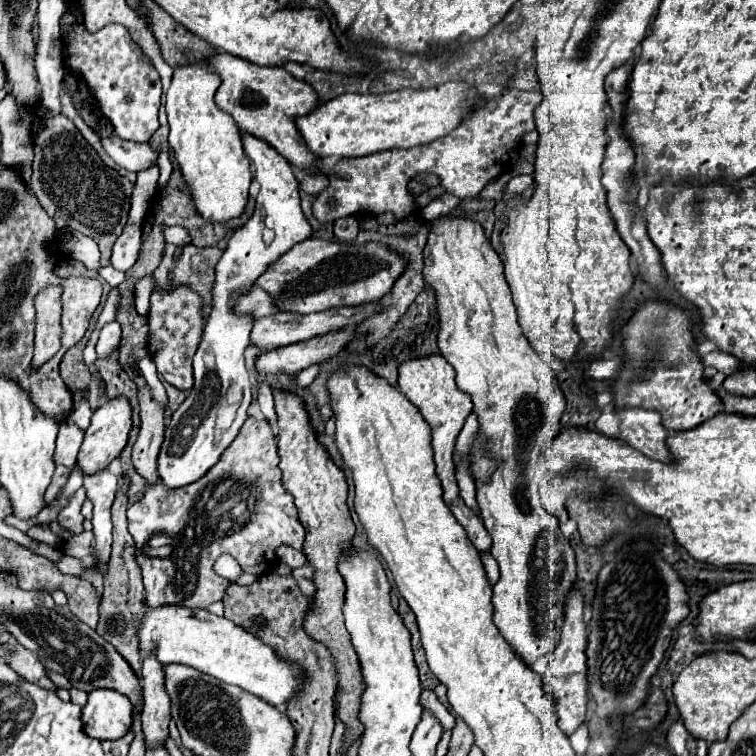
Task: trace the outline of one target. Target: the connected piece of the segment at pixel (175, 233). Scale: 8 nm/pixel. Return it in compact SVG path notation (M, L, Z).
M164 226L162 230L164 230L166 242L172 242L176 246L186 246L190 242L190 236L182 226Z

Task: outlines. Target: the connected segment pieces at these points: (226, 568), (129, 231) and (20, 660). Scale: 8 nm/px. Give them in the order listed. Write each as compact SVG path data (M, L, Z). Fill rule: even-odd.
M222 554L222 556L216 560L214 570L216 570L216 574L228 578L230 582L232 582L232 580L236 582L236 580L242 576L242 568L240 568L240 564L238 564L230 554Z
M126 226L120 238L116 240L112 248L112 258L110 264L116 270L130 270L138 258L142 245L142 227Z
M14 638L10 640L10 646L16 648L16 656L8 658L6 662L12 666L14 672L18 672L24 680L28 680L32 684L38 684L38 686L42 686L46 690L52 690L52 692L58 690L58 686L48 678L42 662L32 652L28 652L26 648L22 648Z

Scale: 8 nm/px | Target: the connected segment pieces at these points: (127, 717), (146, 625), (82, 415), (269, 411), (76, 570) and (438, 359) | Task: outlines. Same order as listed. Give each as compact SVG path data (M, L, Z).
M94 690L82 710L88 736L98 740L122 738L132 726L132 702L116 690Z
M142 602L142 618L140 618L140 626L138 626L138 648L140 648L140 656L156 656L156 660L160 664L184 664L184 666L192 666L208 676L214 676L218 680L222 680L224 684L234 684L240 686L242 690L266 700L268 704L276 706L276 708L284 708L284 704L298 692L300 682L302 682L302 670L290 662L280 660L274 650L270 646L266 646L262 640L258 640L256 636L252 636L250 632L242 630L238 624L234 624L228 618L220 618L216 614L212 614L206 608L186 608L182 604L164 604L158 608L150 608L146 602Z
M74 402L70 420L74 420L84 430L90 424L90 416L92 416L92 408L88 406L88 402Z
M262 384L258 390L258 408L262 412L262 416L266 418L266 422L276 430L276 412L274 412L274 398L272 398L272 390L268 384Z
M66 554L56 562L56 568L62 574L74 574L74 576L82 576L84 574L84 562L76 560L72 556L66 556Z
M430 354L426 358L412 358L412 360L406 360L406 362L398 364L398 388L400 388L400 392L404 396L408 396L414 406L418 406L420 414L424 416L424 420L432 428L432 450L434 450L436 474L438 474L440 482L442 482L442 488L444 488L444 502L452 510L454 518L464 526L470 542L478 550L486 552L486 550L490 550L490 544L492 544L490 534L486 532L482 520L458 496L458 484L456 484L456 478L454 478L454 470L456 470L456 464L454 464L456 436L462 430L466 416L472 412L472 400L466 392L462 392L456 386L454 376L456 376L454 368L440 354L438 356Z

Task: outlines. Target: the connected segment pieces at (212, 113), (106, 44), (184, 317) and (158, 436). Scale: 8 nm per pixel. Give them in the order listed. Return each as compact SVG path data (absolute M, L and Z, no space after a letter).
M186 66L174 70L174 78L166 94L170 126L168 140L188 184L190 198L206 222L228 222L238 218L248 204L248 188L252 182L250 160L242 150L240 130L214 102L218 86L220 76L212 70L204 66Z
M80 24L70 28L64 46L68 48L68 56L64 56L66 68L78 70L84 76L92 96L98 100L98 108L112 122L116 134L124 140L148 142L160 128L158 110L162 82L158 86L160 76L152 66L152 60L130 38L130 32L120 24L108 24L100 32L90 34Z
M172 288L168 292L152 292L148 328L150 328L150 358L166 382L180 390L192 386L192 358L196 354L196 340L200 340L204 320L200 314L202 300L190 288Z
M138 376L138 398L140 398L140 416L142 426L138 440L132 448L132 460L140 476L144 476L150 484L158 480L156 476L156 456L160 452L160 444L164 440L164 410L160 404L156 404L150 396L148 386Z

